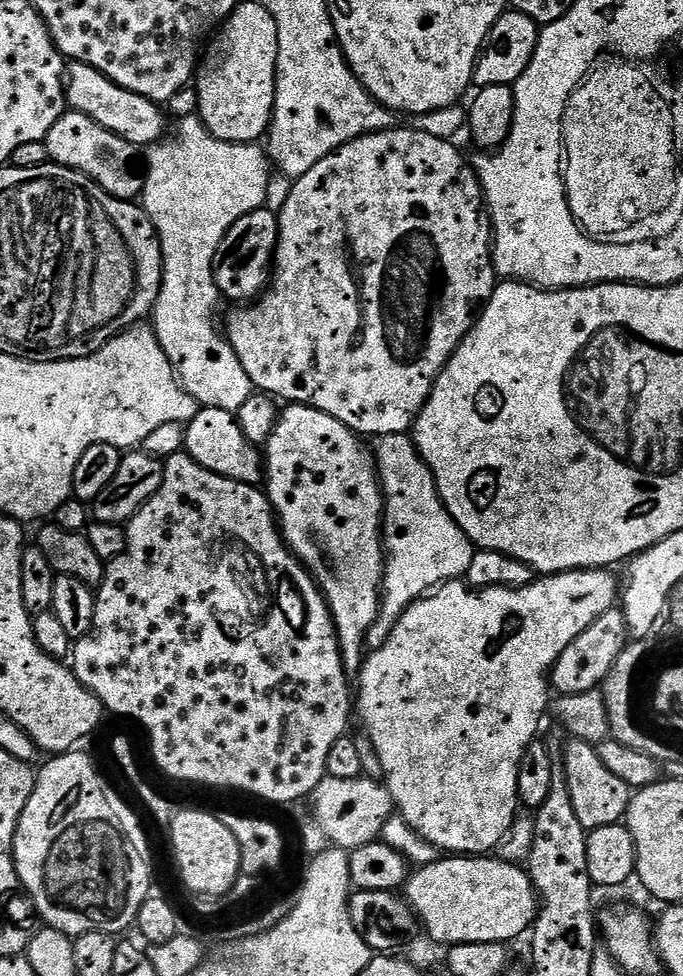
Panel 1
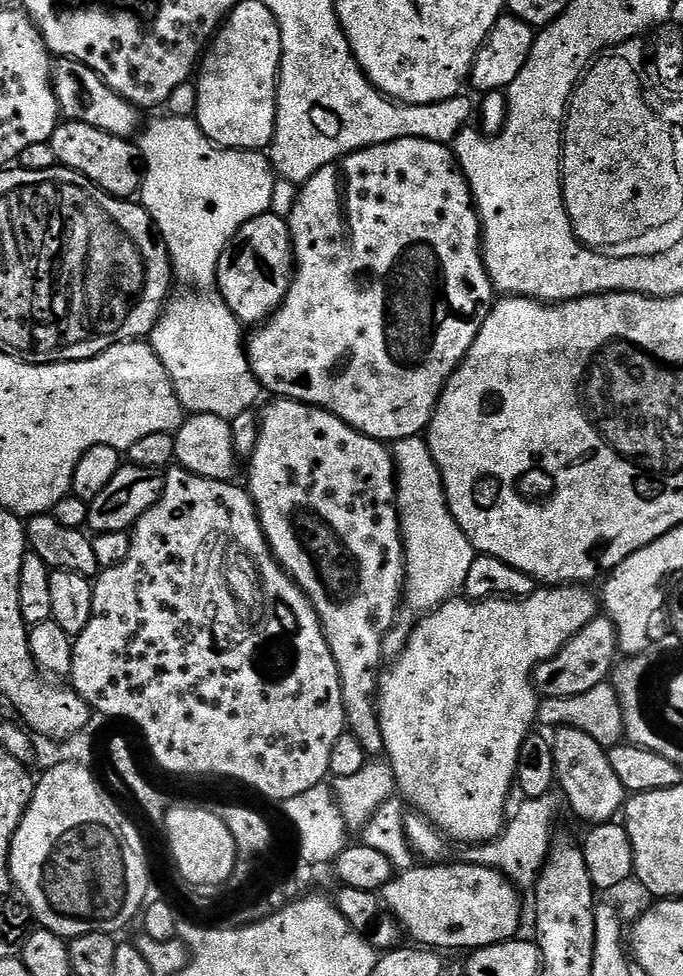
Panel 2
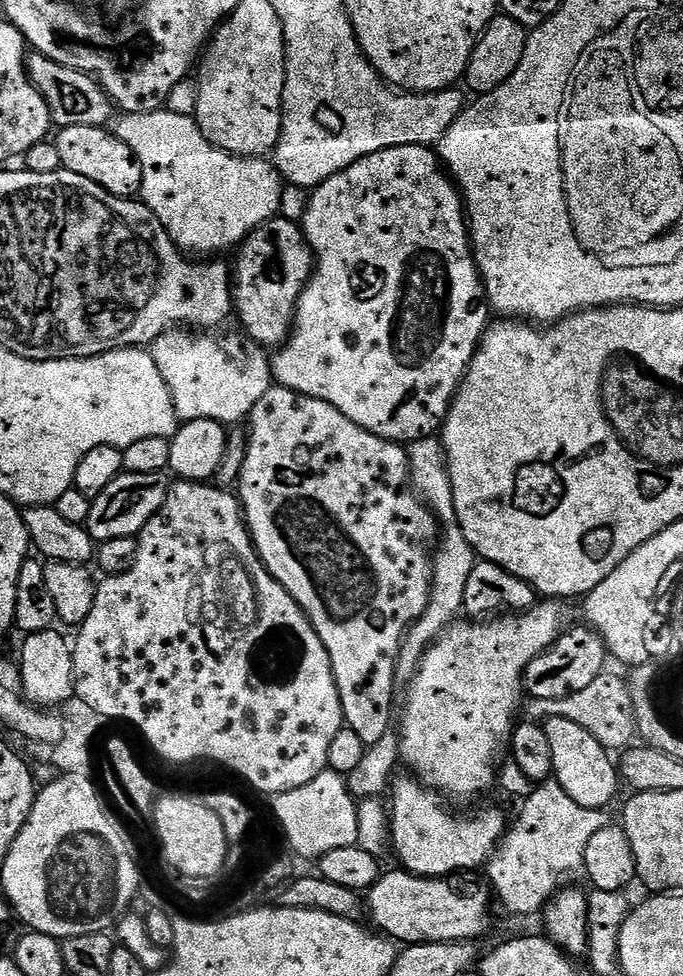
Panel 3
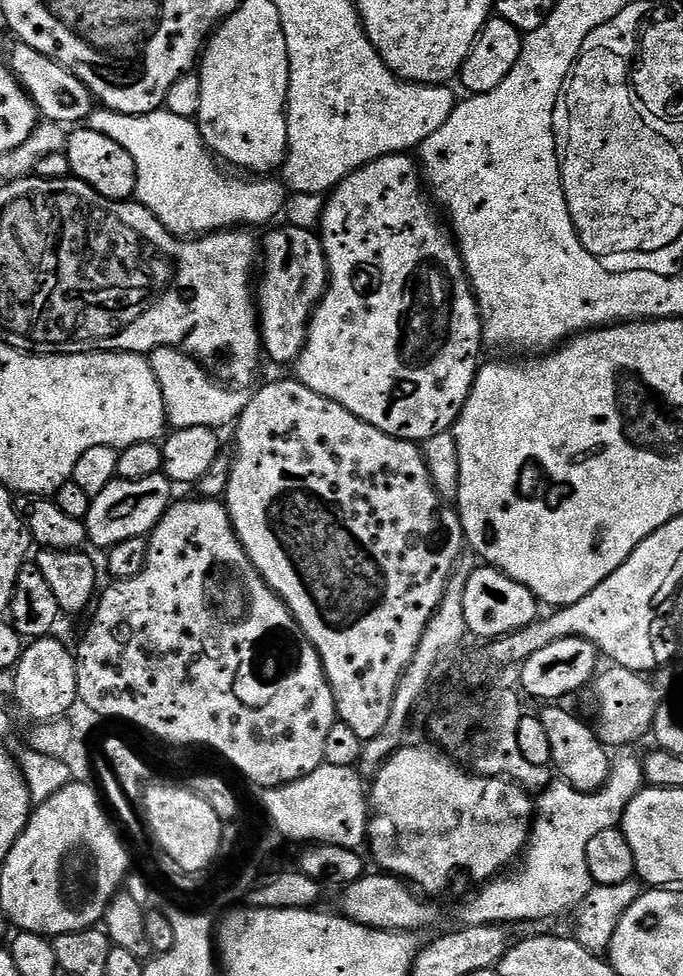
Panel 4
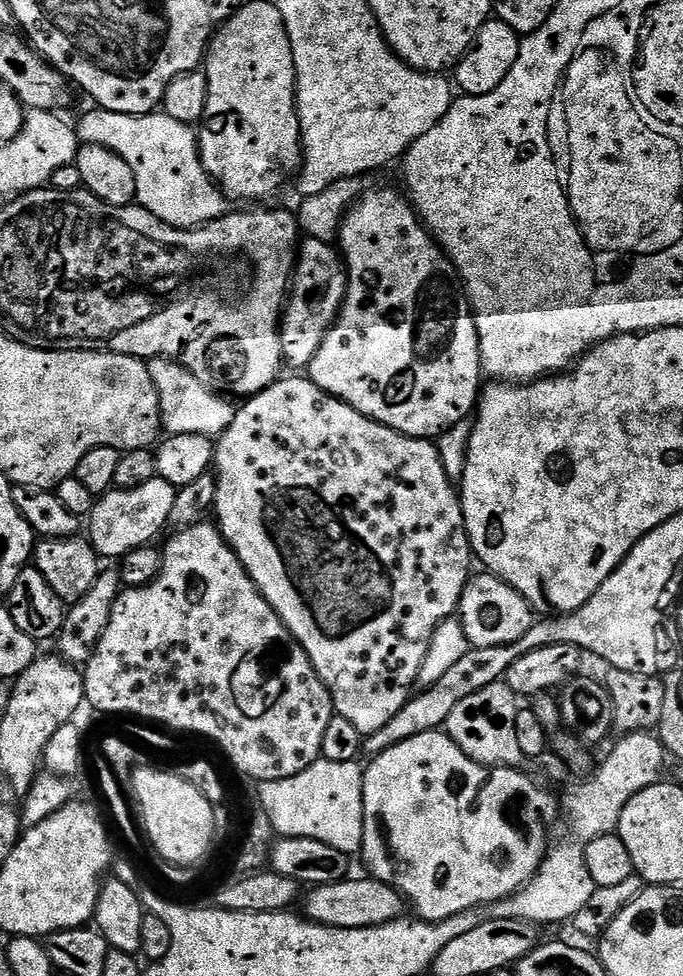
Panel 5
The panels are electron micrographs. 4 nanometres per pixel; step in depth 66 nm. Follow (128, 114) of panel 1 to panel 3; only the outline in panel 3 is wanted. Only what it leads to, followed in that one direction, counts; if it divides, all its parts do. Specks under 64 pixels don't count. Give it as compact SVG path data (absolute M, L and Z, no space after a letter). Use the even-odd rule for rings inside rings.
M29 55L27 61L28 76L31 77L37 90L46 98L46 106L50 110L50 118L57 129L70 126L94 126L103 128L113 119L114 105L104 92L104 87L94 76L74 70L70 66L62 66L48 56Z

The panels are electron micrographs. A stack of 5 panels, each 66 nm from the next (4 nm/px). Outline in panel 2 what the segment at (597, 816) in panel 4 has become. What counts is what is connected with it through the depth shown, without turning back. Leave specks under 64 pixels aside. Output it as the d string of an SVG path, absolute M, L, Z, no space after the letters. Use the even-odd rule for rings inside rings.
M551 795L534 798L533 800L525 799L523 801L524 805L516 813L514 813L515 811L511 813L510 819L505 823L504 831L496 839L489 840L487 844L482 844L471 849L471 863L485 864L488 868L495 868L497 873L504 877L505 881L511 882L517 889L531 889L538 880L540 872L548 860L548 853L552 848L554 839L552 827L556 824L556 804L552 799Z

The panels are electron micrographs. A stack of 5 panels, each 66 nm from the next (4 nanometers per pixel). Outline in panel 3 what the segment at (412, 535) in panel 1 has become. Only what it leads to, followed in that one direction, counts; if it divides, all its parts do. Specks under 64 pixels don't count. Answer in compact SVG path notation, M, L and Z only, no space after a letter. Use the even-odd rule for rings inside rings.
M427 436L421 440L411 441L407 445L406 451L413 489L416 495L428 505L433 517L442 525L442 532L444 528L444 537L441 540L439 537L438 547L434 552L432 598L428 602L428 610L424 611L415 623L409 625L404 640L400 644L399 653L396 655L395 688L398 692L407 691L414 674L420 668L421 658L434 639L432 628L443 629L455 617L452 615L463 609L466 581L470 579L470 570L474 570L474 566L478 562L476 551L470 546L470 542L466 542L464 531L461 530L460 523L456 521L454 494L450 486L450 474L448 473L448 463L444 457L443 443L436 436Z

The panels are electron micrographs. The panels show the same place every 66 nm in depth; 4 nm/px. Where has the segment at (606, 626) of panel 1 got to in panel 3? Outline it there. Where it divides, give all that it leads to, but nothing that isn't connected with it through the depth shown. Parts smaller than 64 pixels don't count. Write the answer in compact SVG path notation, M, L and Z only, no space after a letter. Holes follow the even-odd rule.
M591 626L572 628L560 633L560 637L551 644L534 662L524 670L524 691L528 696L544 699L564 699L583 690L606 671L610 653L604 639Z

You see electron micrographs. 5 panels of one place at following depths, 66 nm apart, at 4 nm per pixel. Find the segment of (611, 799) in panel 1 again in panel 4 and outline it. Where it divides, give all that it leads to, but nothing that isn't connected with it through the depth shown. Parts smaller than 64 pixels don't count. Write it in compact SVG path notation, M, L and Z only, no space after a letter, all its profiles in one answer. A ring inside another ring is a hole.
M552 702L541 707L538 712L542 727L550 738L551 767L558 773L559 779L574 786L574 790L597 792L607 782L612 769L609 749L599 740L591 723L579 720L570 709L560 707L564 706Z

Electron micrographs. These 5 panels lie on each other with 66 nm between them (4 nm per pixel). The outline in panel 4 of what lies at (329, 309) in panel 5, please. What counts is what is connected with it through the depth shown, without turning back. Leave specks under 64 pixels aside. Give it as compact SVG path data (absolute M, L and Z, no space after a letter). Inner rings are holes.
M283 227L274 229L262 240L262 267L254 303L258 309L263 355L276 364L292 366L304 349L308 321L328 291L328 259L313 229Z

